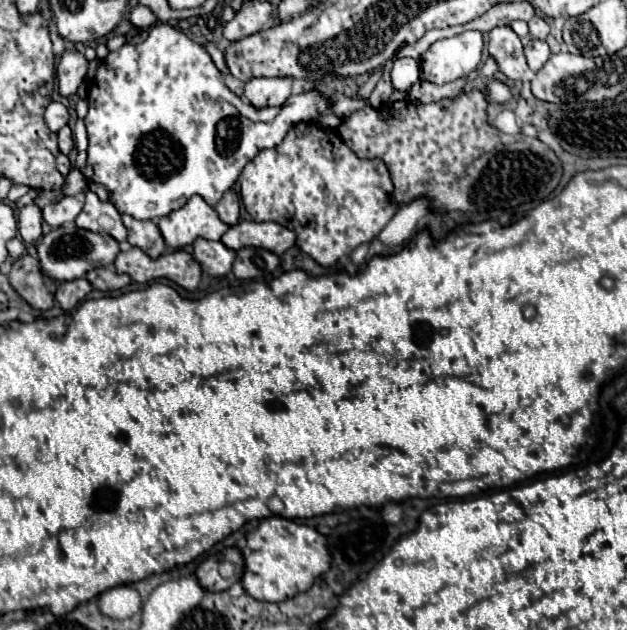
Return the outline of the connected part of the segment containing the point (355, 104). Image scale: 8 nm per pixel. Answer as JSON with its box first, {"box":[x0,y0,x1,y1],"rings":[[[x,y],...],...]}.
{"box":[331,96,369,120],"rings":[[[343,96],[343,98],[335,100],[335,104],[331,106],[331,112],[337,114],[341,120],[345,120],[345,118],[349,118],[353,112],[365,108],[367,104],[369,104],[369,102],[363,100],[363,98],[347,98],[347,96]]]}

